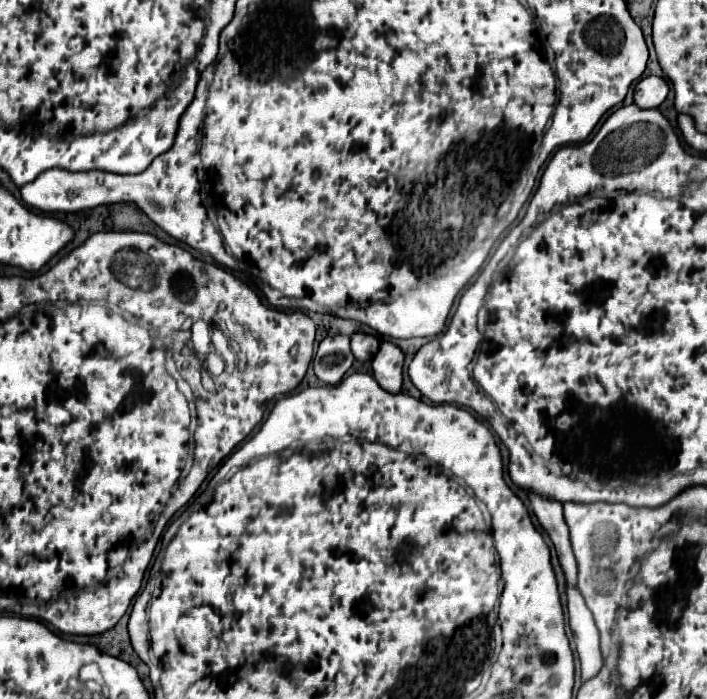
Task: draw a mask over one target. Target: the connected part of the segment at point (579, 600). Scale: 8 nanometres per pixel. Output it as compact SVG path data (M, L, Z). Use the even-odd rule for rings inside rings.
M568 584L566 600L568 600L568 624L572 630L572 638L576 642L580 662L582 662L582 680L588 680L588 678L596 676L602 666L598 628L594 624L592 612L586 608L584 598L578 588L572 588Z

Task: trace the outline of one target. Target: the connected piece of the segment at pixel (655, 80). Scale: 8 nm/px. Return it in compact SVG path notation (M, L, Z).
M648 76L642 78L634 88L634 104L638 108L658 108L668 96L668 84L664 78Z

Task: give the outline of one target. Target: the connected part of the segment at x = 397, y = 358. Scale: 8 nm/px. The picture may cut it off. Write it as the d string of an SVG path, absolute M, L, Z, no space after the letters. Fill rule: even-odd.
M382 342L376 356L372 358L376 382L384 390L398 394L402 388L402 366L404 366L404 352L392 342Z

